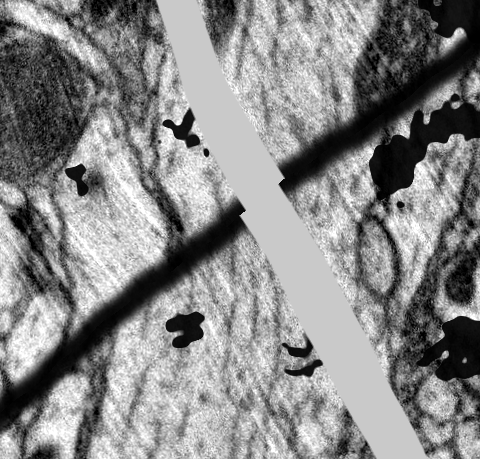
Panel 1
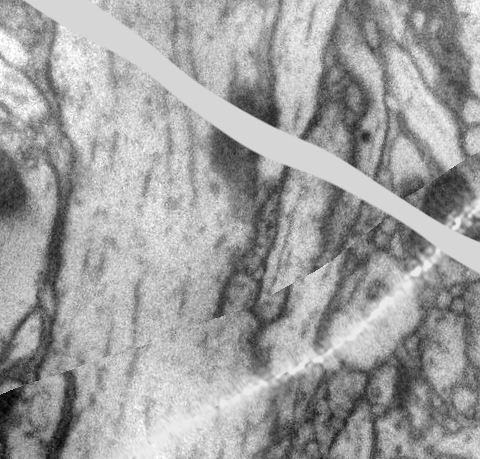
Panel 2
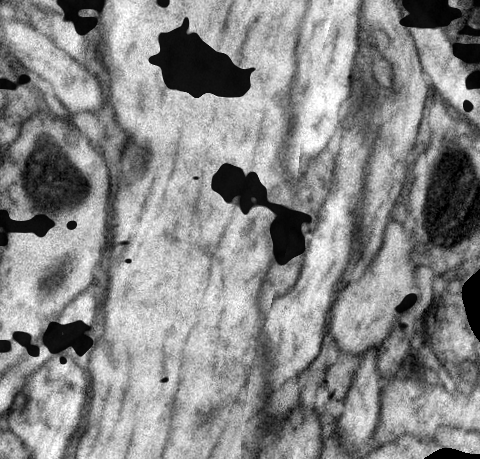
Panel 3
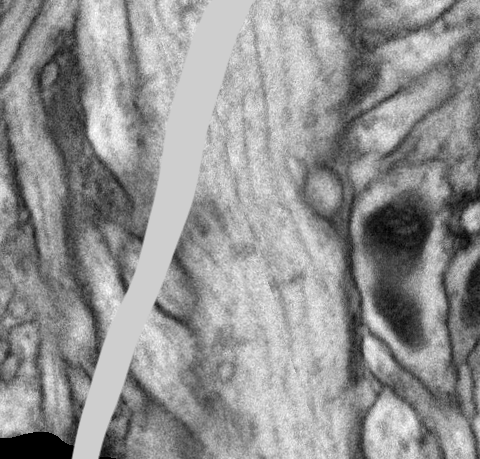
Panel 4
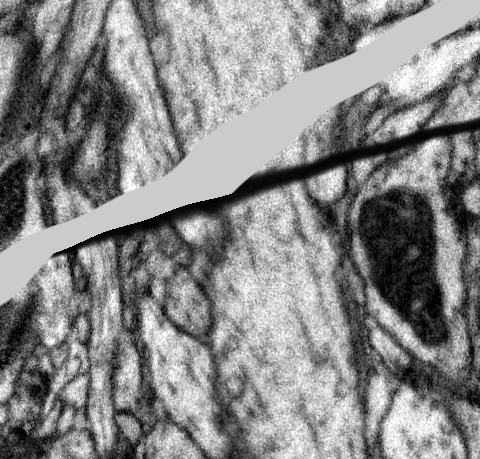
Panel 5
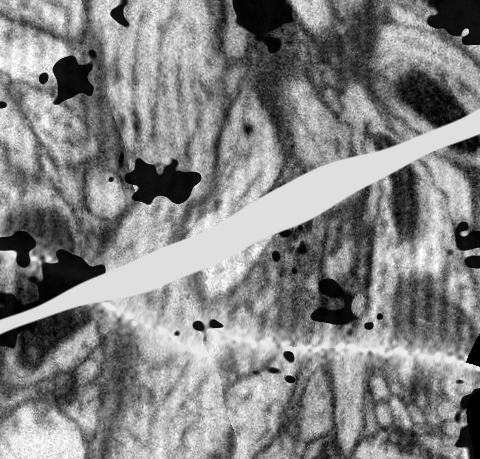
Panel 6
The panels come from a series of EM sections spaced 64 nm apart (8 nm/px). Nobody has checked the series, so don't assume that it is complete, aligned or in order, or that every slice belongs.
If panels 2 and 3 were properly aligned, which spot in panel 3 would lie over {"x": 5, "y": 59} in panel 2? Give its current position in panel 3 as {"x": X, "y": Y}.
{"x": 51, "y": 38}

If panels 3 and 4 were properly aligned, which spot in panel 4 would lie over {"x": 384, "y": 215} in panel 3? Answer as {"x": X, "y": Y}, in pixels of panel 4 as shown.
{"x": 34, "y": 217}

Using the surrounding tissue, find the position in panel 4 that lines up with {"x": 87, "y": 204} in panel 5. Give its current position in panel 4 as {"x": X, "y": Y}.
{"x": 55, "y": 156}

